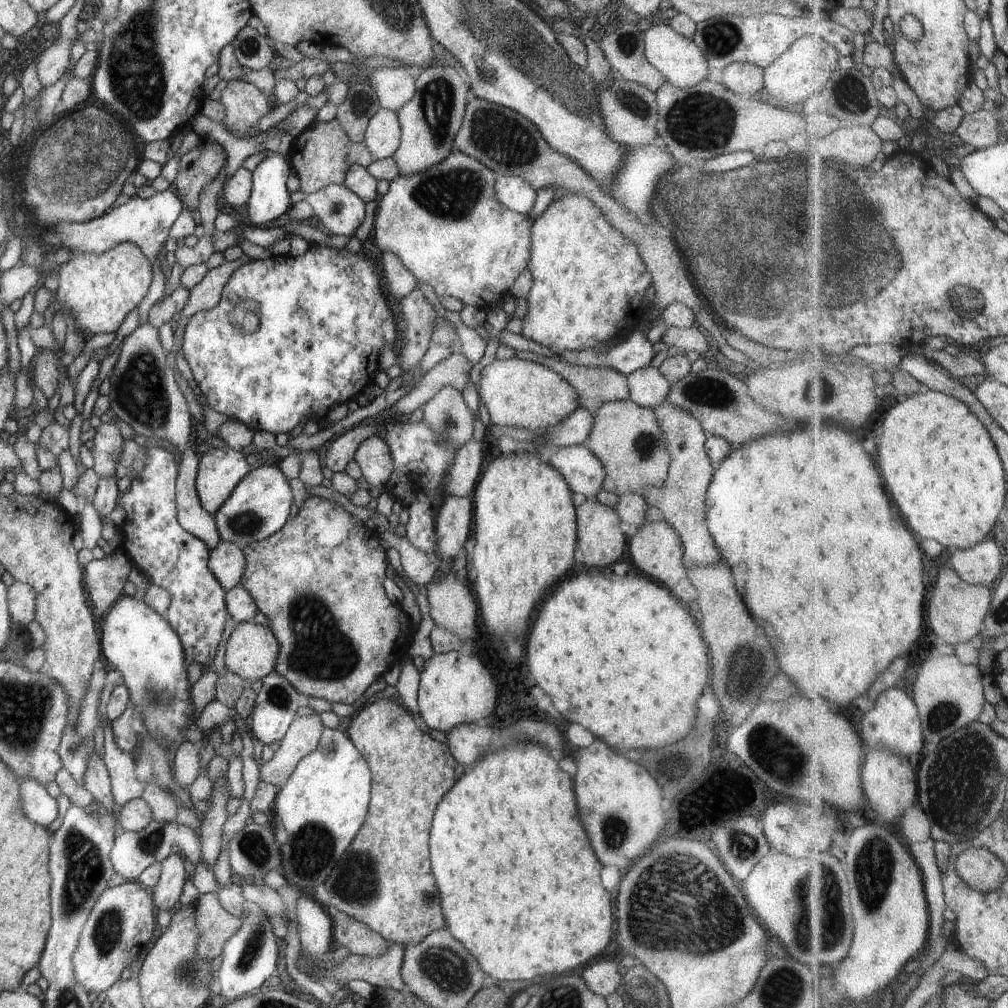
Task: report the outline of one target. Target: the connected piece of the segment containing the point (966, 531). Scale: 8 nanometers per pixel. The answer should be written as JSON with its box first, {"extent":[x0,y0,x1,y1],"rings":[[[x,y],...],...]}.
{"extent":[879,389,1007,549],"rings":[[[929,389],[927,392],[921,394],[914,394],[907,398],[902,403],[897,403],[891,407],[882,420],[882,434],[881,440],[879,440],[879,464],[881,464],[881,474],[884,474],[885,480],[887,480],[887,486],[899,506],[901,512],[905,512],[905,520],[909,522],[909,526],[923,538],[929,538],[929,540],[936,540],[943,547],[955,549],[968,549],[973,548],[976,544],[983,542],[989,532],[995,528],[997,524],[997,516],[1001,514],[1003,508],[1007,508],[1007,478],[1005,478],[1006,470],[1003,468],[1003,461],[1000,457],[1000,451],[997,450],[996,442],[993,442],[992,435],[985,428],[984,423],[980,418],[958,398],[949,396],[945,393],[940,393]]]}

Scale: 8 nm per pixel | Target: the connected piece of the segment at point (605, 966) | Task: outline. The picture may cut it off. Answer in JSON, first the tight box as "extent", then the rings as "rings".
{"extent":[581,960,620,997],"rings":[[[613,960],[588,963],[588,966],[581,972],[581,980],[593,994],[606,997],[616,992],[619,986],[620,975],[617,972],[617,963]]]}

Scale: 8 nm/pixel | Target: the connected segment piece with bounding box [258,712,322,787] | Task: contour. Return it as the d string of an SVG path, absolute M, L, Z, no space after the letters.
M319 713L296 717L279 740L279 748L271 759L258 768L259 781L275 787L285 782L295 766L315 749L321 730Z

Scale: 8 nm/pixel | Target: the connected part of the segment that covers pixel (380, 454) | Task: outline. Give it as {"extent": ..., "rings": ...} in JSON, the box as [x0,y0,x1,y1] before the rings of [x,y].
{"extent":[353,435,392,490],"rings":[[[377,435],[363,440],[353,454],[353,462],[359,466],[361,477],[370,486],[384,490],[392,470],[389,446],[385,440]]]}

